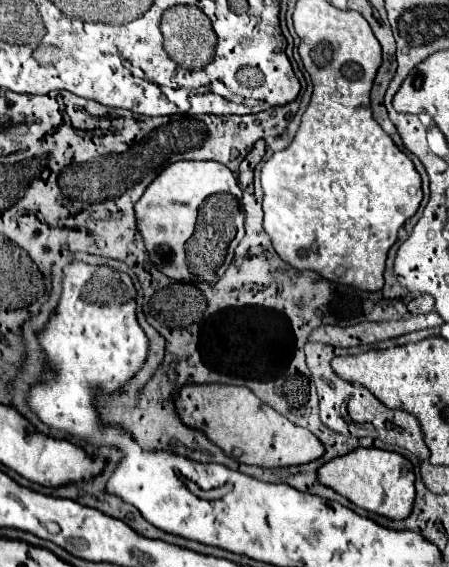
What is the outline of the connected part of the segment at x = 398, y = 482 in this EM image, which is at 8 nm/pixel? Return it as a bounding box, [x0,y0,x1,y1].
[319,449,415,521]

